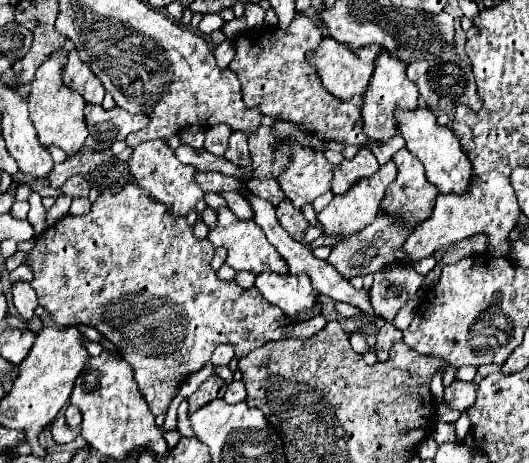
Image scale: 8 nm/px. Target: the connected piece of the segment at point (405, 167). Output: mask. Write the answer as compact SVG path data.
M408 149L398 151L392 161L398 167L398 177L394 185L386 191L386 201L382 201L382 213L402 215L408 225L420 225L434 207L434 197L438 189L426 181L422 163L408 153Z

